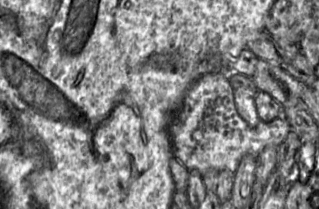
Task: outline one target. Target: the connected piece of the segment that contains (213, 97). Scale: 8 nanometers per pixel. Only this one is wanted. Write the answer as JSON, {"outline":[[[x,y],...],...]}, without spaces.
{"outline":[[[223,67],[222,71],[199,77],[187,90],[181,109],[169,127],[173,155],[188,171],[198,170],[202,175],[209,169],[219,169],[234,174],[245,155],[257,157],[268,145],[279,147],[292,130],[283,116],[250,127],[237,112],[228,73],[228,68]]]}

